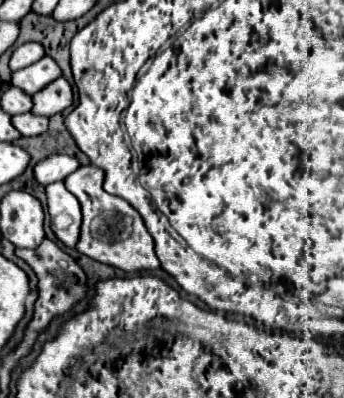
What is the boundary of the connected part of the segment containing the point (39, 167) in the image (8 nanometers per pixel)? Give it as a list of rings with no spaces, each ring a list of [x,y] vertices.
[[[50,154],[48,158],[40,160],[34,166],[34,178],[38,184],[46,186],[58,180],[64,180],[68,174],[72,174],[78,168],[78,160],[68,154]]]

